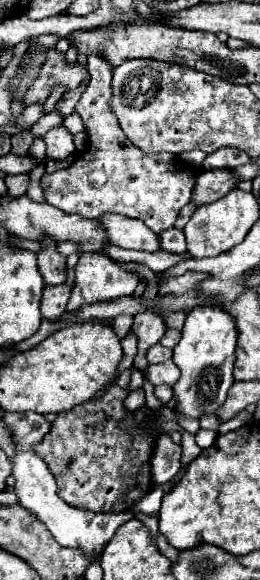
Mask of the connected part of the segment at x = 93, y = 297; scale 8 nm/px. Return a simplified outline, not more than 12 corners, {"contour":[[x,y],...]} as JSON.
{"contour":[[80,254],[66,312],[132,296],[138,282],[104,254]]}

